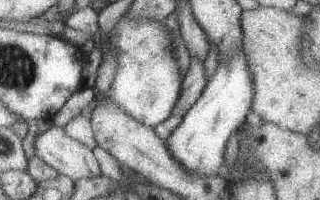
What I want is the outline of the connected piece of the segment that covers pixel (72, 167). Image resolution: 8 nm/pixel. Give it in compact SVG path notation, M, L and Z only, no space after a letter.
M50 125L33 139L34 155L49 167L75 181L99 176L99 167L91 150L65 135L64 129Z

